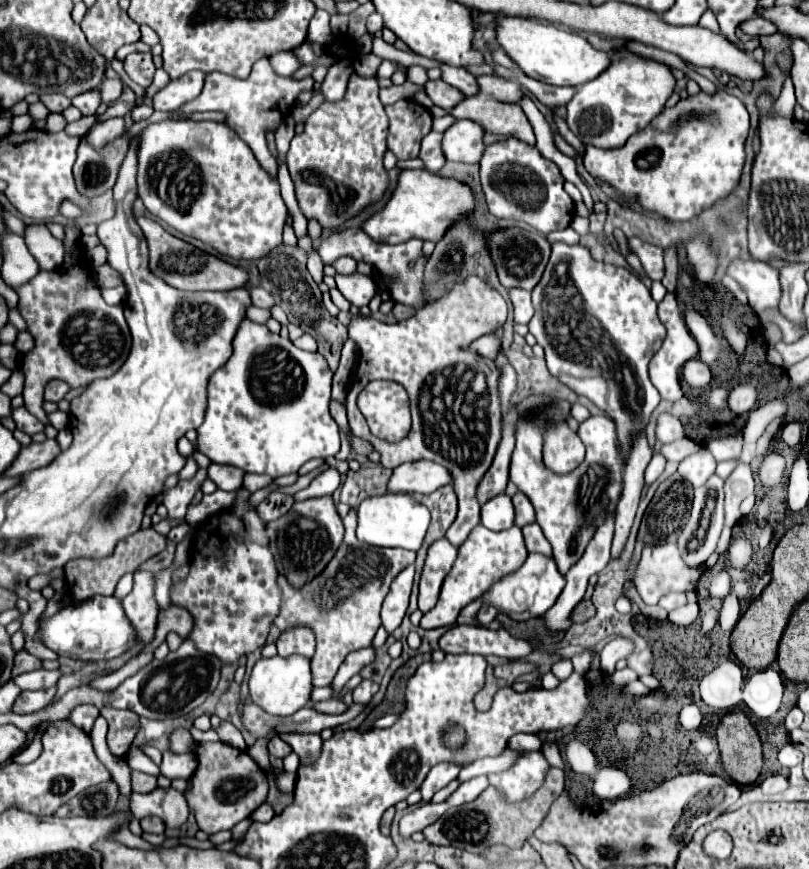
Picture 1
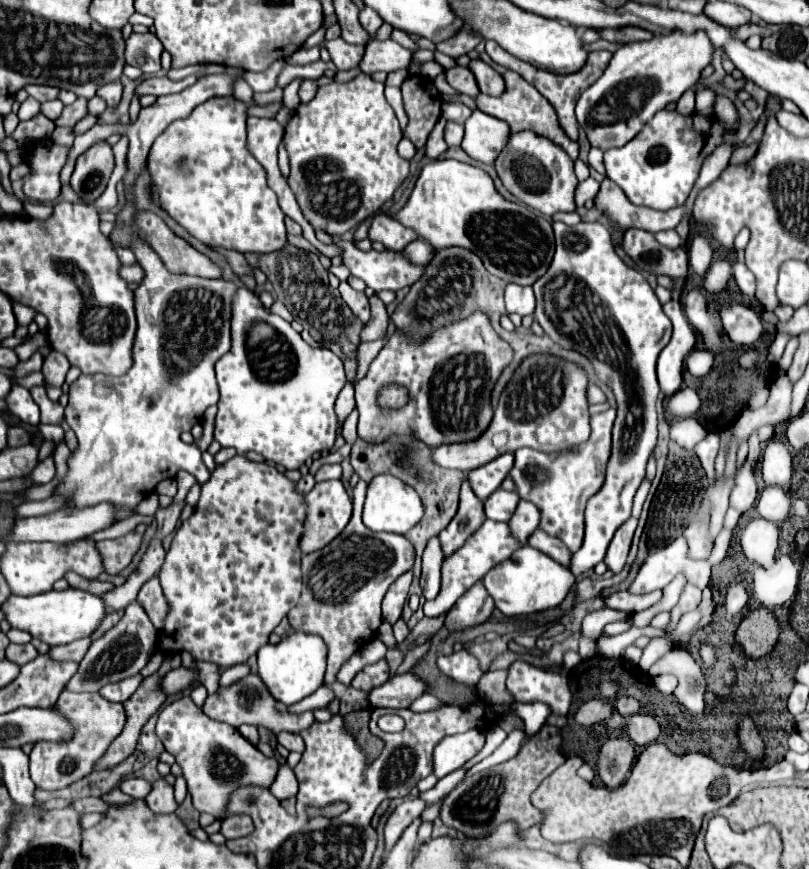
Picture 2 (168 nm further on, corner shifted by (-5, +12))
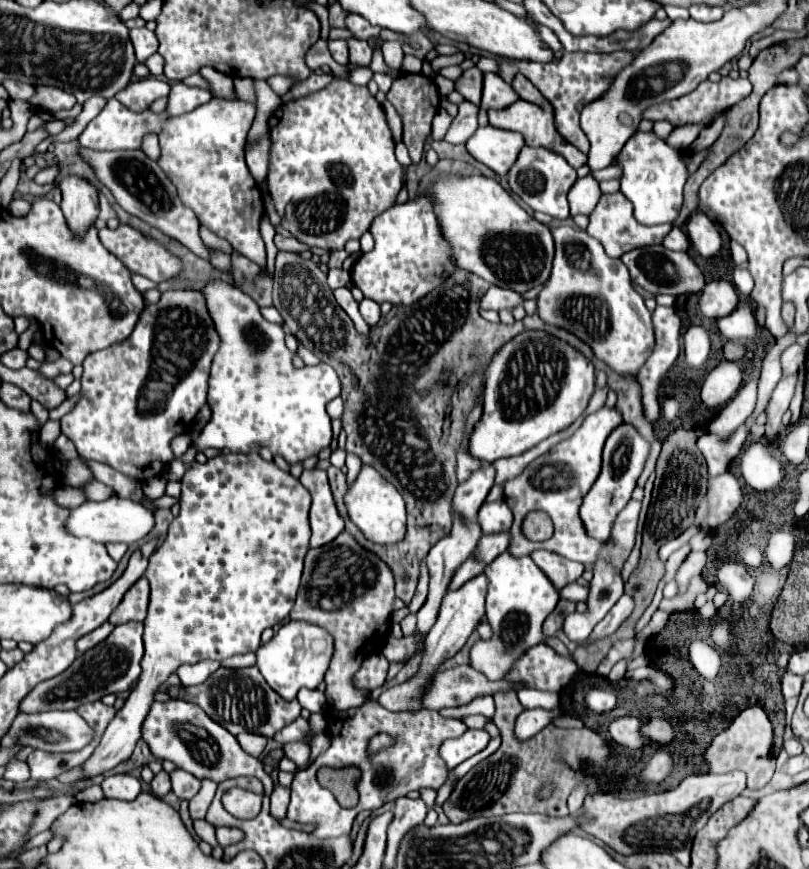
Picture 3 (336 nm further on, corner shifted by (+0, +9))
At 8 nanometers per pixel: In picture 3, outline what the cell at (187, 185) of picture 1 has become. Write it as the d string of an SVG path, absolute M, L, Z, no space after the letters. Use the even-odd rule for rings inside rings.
M213 97L209 103L199 105L191 113L165 119L161 125L161 131L159 131L161 155L159 155L157 163L165 171L169 181L175 185L181 203L185 207L193 209L201 227L207 227L217 237L227 239L235 251L239 251L241 255L249 257L251 261L257 261L263 265L265 263L265 243L261 239L259 225L261 225L265 209L263 209L261 191L259 191L255 179L251 177L251 173L245 165L245 157L243 157L243 149L245 149L245 141L247 141L247 133L251 129L253 117L255 117L255 103Z

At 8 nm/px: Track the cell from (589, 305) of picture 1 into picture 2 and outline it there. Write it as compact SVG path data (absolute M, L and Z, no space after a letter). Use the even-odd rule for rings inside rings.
M554 222L554 234L558 252L548 272L534 284L534 316L556 344L588 356L596 374L606 378L606 384L614 390L618 402L606 480L586 504L584 544L572 554L570 570L578 576L604 560L614 532L630 518L632 498L644 480L646 462L658 438L656 396L660 386L656 380L656 358L670 340L672 324L646 278L628 268L614 252L610 232L600 222L580 222L576 226Z

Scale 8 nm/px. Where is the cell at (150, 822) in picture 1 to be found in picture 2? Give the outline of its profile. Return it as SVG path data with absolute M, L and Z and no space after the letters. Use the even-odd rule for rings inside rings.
M164 778L156 780L152 792L146 796L146 804L156 814L174 812L178 808L178 804L174 800L174 788L172 788L172 784L168 784Z

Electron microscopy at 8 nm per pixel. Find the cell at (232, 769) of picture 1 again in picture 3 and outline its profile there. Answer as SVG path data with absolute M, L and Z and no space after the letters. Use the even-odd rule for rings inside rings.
M171 699L167 703L155 701L143 723L143 739L149 743L149 749L155 757L169 759L179 769L189 771L199 779L211 779L215 783L221 783L233 777L253 775L263 783L265 793L271 795L273 779L263 771L263 763L257 757L245 753L237 739L219 723L211 721L211 717L195 703L183 699Z

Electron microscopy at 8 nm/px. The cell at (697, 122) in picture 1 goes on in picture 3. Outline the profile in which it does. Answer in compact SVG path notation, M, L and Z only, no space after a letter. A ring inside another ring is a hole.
M637 131L617 155L615 165L621 169L621 193L633 203L635 219L639 223L659 225L675 221L683 203L683 185L689 179L683 151L673 149L653 131Z

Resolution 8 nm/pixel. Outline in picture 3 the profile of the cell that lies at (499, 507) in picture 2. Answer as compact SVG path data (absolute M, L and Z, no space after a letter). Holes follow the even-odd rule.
M493 501L493 503L483 503L479 509L479 525L483 527L483 533L491 531L503 531L509 529L513 523L513 513L505 501Z

